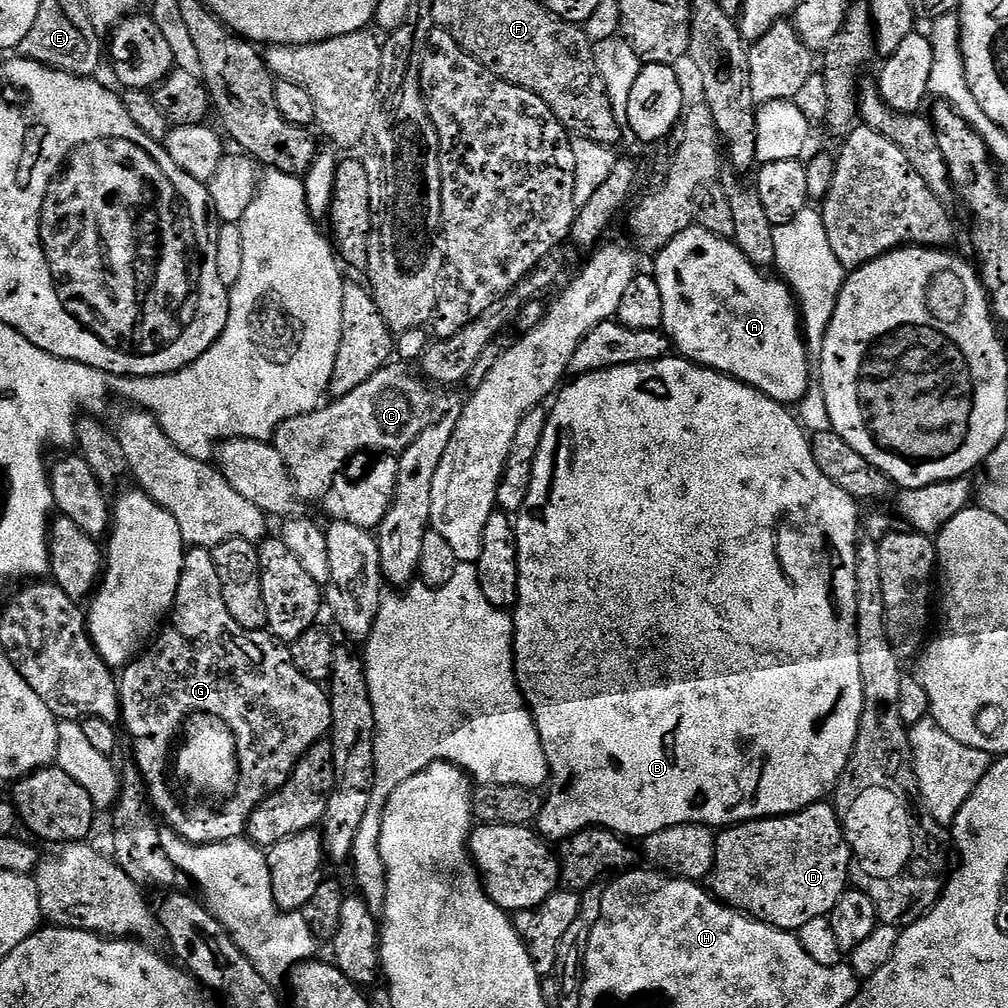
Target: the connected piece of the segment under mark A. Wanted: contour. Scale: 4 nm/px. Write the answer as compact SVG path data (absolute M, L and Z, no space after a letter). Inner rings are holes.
M693 226L687 228L682 234L678 234L665 248L655 257L656 269L654 275L658 282L658 290L662 290L662 318L664 319L663 331L667 332L669 340L672 341L675 351L685 360L691 360L693 364L702 364L705 368L712 368L715 372L724 372L743 384L749 384L758 389L762 394L774 398L778 403L785 406L799 405L804 396L807 395L810 385L814 380L814 364L808 354L808 345L805 343L805 335L802 331L801 311L798 307L797 298L792 289L783 279L771 280L756 265L738 250L738 246L731 239L715 236L706 231L705 228Z

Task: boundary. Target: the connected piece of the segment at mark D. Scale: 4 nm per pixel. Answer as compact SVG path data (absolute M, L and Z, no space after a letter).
M828 802L811 804L791 816L774 816L766 820L747 820L745 824L731 825L716 837L716 861L706 884L713 896L730 908L763 920L775 928L798 930L814 918L828 916L850 888L848 871L854 868L852 849L844 837L842 816Z

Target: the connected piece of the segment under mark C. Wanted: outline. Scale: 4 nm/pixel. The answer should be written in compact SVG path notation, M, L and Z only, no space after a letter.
M384 367L374 378L362 382L358 390L333 399L333 404L325 403L315 412L288 420L277 430L274 443L292 475L301 501L320 500L327 492L329 495L343 473L340 471L344 463L355 452L373 448L380 452L376 454L399 454L426 430L434 411L433 389L419 375L411 376L404 368L392 367Z

